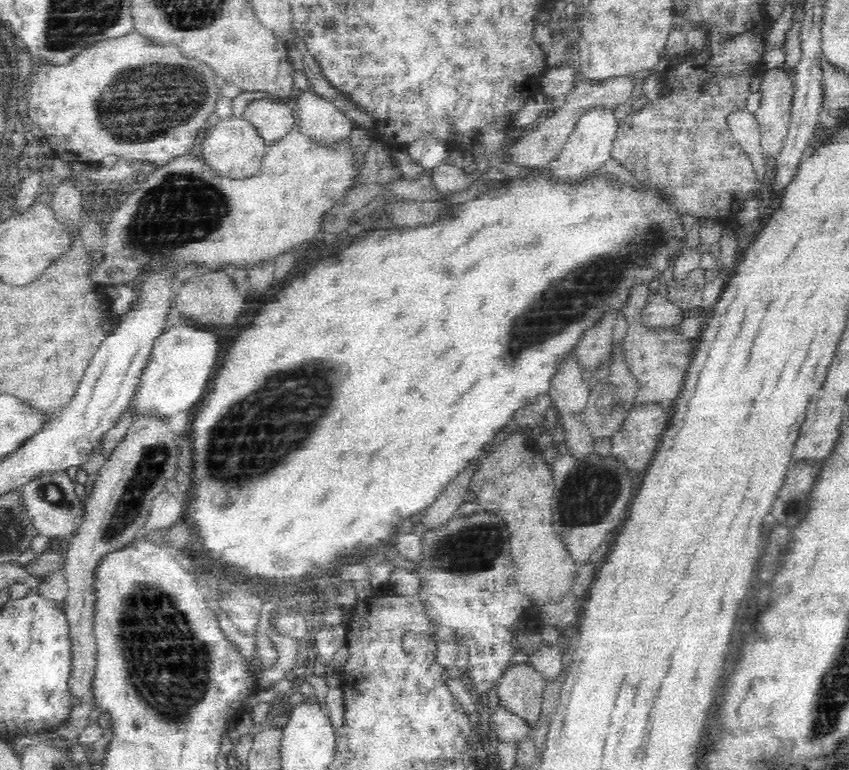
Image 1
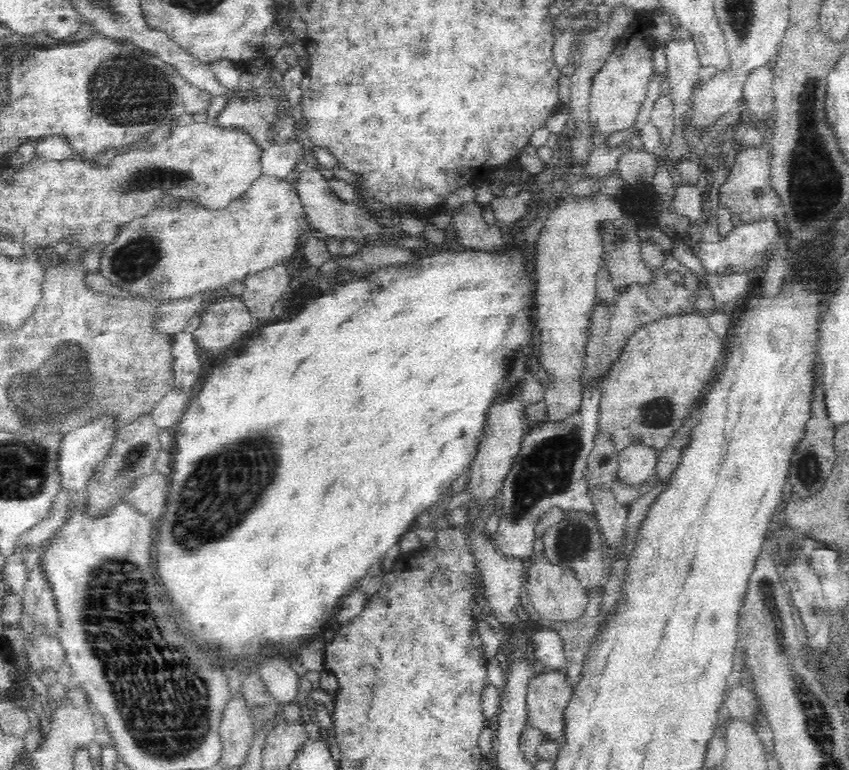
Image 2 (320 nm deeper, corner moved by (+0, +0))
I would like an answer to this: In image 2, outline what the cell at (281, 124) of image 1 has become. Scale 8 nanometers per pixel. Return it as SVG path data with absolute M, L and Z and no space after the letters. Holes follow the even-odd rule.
M274 94L231 97L213 122L222 128L238 127L250 133L263 149L278 138L276 122L280 120L280 98Z

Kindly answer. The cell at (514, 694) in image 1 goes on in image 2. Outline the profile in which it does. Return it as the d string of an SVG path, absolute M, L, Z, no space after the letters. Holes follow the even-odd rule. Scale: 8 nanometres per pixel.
M545 670L538 675L534 674L527 687L527 724L537 728L550 741L556 741L563 736L564 710L572 700L574 688L568 685L568 677L563 670Z

